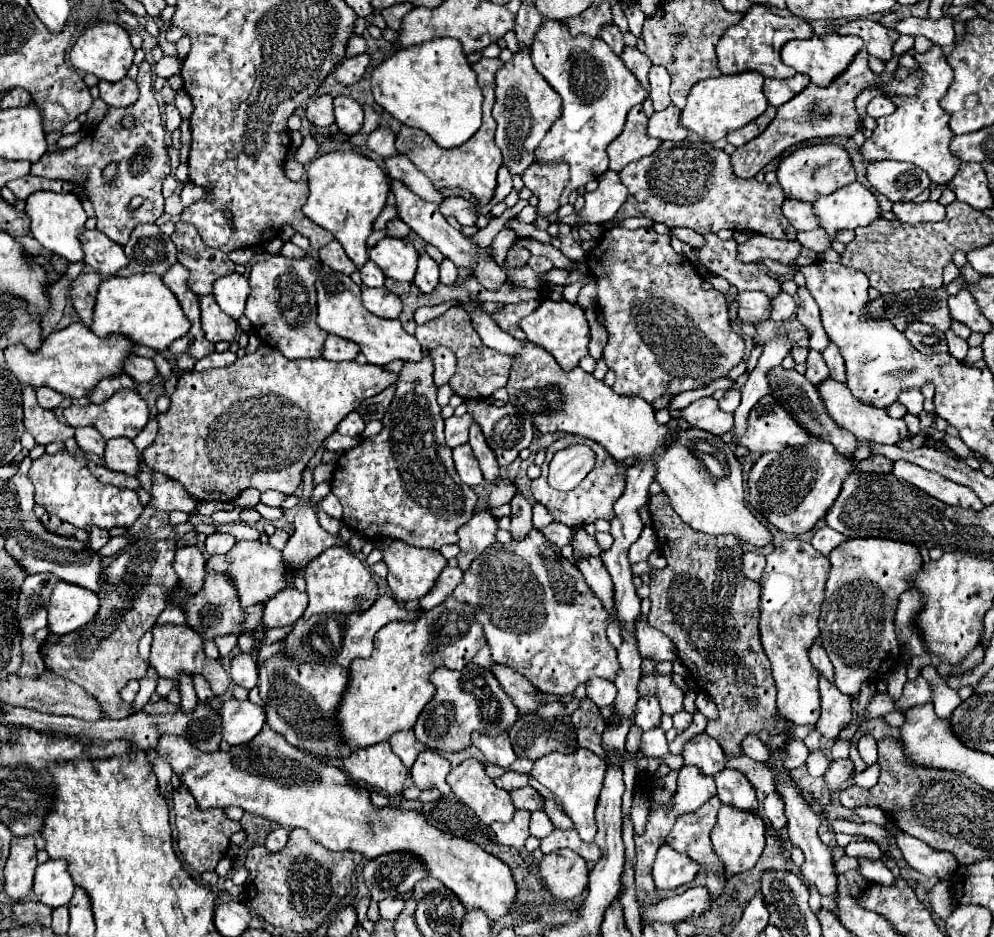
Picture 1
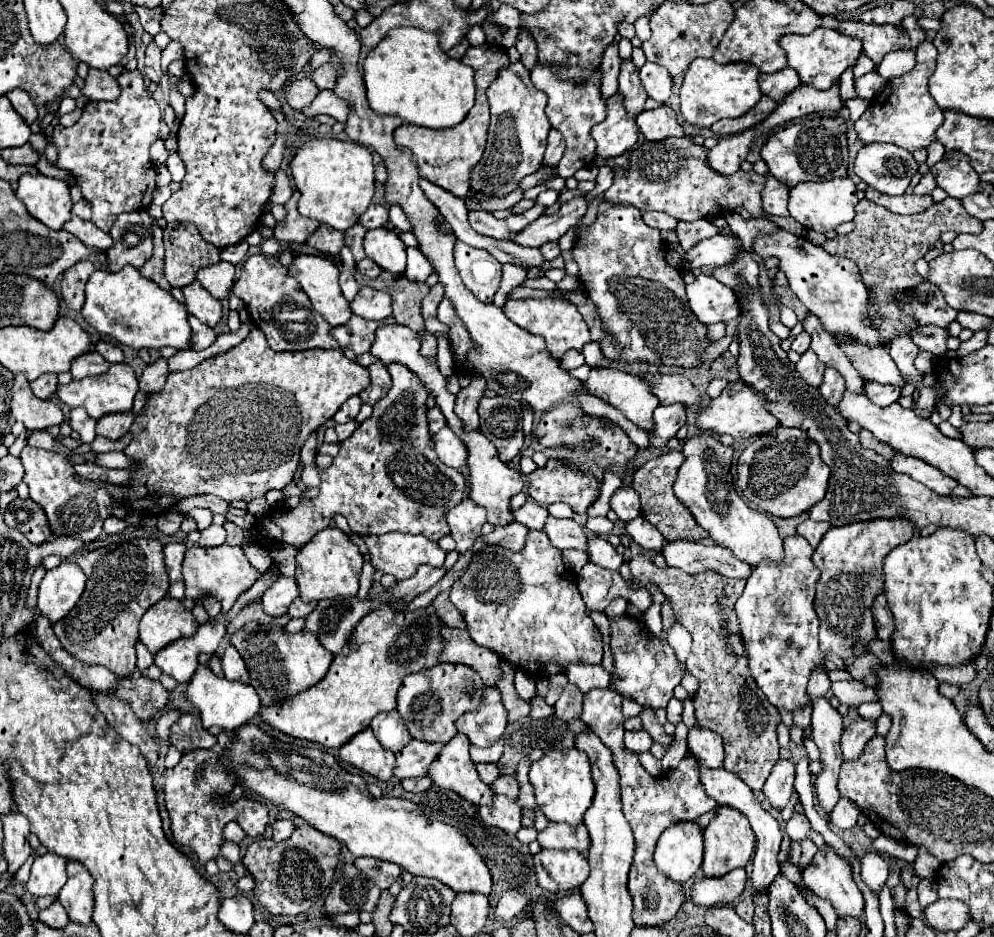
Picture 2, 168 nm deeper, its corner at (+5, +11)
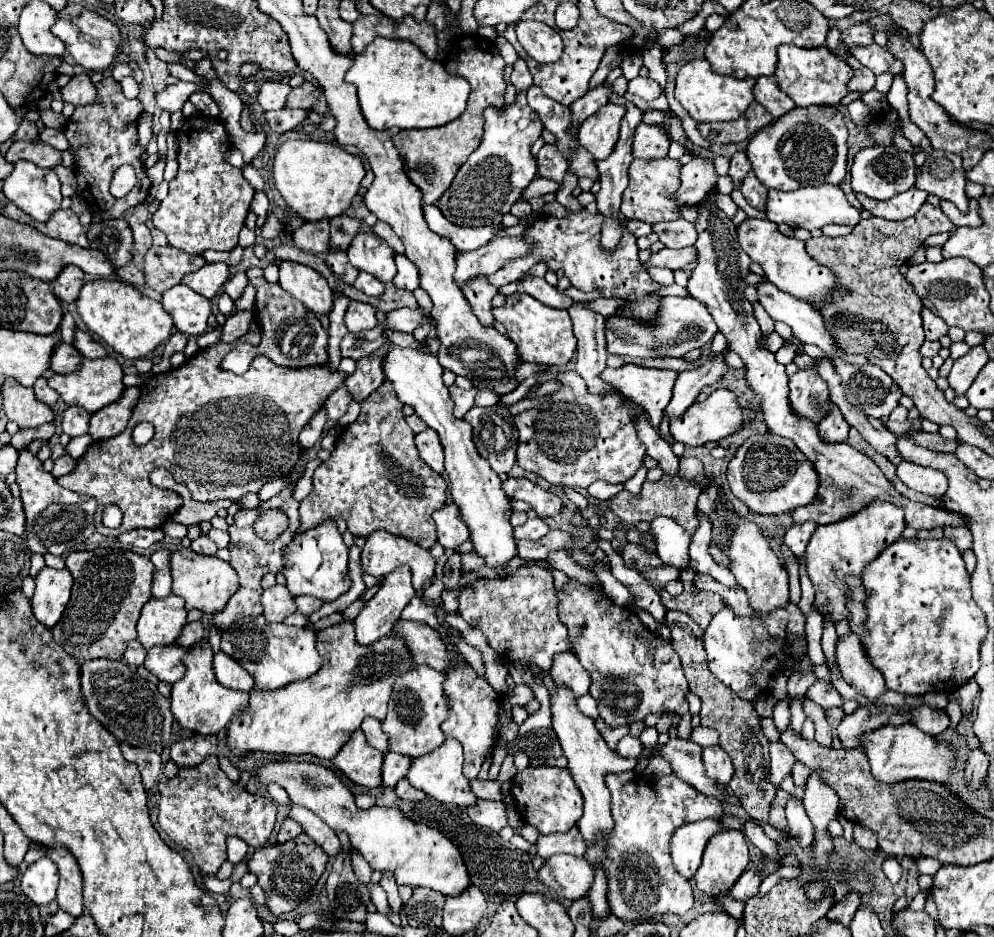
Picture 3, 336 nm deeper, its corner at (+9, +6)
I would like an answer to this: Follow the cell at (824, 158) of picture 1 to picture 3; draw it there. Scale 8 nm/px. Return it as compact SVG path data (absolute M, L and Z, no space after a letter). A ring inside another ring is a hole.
M795 107L783 117L775 119L767 127L759 129L745 149L747 159L751 161L753 173L767 189L781 189L781 191L795 191L807 185L823 185L833 183L839 185L845 177L845 163L847 163L847 127L843 123L843 113L837 107Z

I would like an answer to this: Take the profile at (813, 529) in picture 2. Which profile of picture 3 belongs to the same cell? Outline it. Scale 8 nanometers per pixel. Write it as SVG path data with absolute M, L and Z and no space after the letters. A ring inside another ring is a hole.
M807 521L803 525L793 525L785 531L785 545L797 555L797 557L803 557L805 555L805 547L813 535L813 531L817 529L817 523L813 521Z

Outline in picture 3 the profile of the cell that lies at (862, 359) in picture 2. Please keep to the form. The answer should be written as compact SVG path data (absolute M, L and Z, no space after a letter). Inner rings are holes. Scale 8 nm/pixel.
M761 281L761 283L757 285L757 297L759 297L759 303L765 307L765 311L769 313L769 317L771 317L773 321L783 321L783 323L787 323L787 325L791 327L793 335L795 335L801 343L813 343L813 345L821 347L827 355L837 355L837 357L841 357L841 359L845 359L845 361L849 361L849 363L857 363L857 365L867 363L867 359L865 359L863 355L845 355L845 353L835 345L833 337L827 333L827 329L825 329L825 325L823 325L823 315L821 315L813 305L809 305L807 301L799 301L797 297L791 297L789 293L783 293L783 291L777 289L775 285L771 285L771 281Z

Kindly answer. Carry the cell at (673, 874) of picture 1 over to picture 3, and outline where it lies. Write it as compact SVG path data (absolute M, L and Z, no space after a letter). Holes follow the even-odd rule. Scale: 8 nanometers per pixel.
M703 819L695 823L687 823L679 827L671 839L671 857L677 871L691 879L701 865L701 855L709 837L723 831L723 823L719 819Z

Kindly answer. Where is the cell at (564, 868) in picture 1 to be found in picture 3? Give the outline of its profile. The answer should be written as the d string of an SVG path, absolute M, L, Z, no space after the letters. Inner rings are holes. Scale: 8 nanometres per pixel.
M553 855L545 861L539 871L539 879L565 899L587 897L595 871L587 865L585 857L575 855Z

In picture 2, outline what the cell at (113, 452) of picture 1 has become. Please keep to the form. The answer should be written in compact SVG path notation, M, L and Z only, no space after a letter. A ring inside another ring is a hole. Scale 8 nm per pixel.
M125 412L125 414L109 414L103 416L97 422L97 434L109 440L119 440L133 424L133 412Z

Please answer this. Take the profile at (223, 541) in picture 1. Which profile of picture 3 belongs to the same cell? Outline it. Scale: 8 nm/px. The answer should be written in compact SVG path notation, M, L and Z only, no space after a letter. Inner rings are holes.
M201 535L199 539L195 539L191 543L191 549L195 553L201 553L201 555L215 555L217 553L217 545L207 537L207 535Z

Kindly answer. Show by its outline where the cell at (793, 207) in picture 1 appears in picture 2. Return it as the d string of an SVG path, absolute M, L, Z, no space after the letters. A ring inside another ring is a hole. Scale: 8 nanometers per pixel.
M767 174L765 188L761 192L763 196L763 210L773 216L789 216L787 210L787 200L789 200L789 186L781 184L773 176Z

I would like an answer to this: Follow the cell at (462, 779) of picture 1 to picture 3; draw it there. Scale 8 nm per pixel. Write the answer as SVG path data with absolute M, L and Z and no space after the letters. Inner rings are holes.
M445 739L443 745L423 757L415 757L411 761L411 769L407 771L407 781L415 787L415 789L421 789L425 791L429 797L441 801L441 803L455 803L455 805L463 805L463 807L469 807L469 805L475 805L477 797L473 795L471 787L469 787L469 781L465 779L463 771L463 751L461 751L461 745L459 741L455 739Z

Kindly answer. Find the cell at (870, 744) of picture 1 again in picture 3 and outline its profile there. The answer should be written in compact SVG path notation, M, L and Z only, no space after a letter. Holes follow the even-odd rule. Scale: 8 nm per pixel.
M921 705L921 707L915 707L915 713L913 713L913 721L915 725L929 733L929 735L941 735L947 727L949 727L949 715L945 711L937 711L937 709L931 709L927 705Z

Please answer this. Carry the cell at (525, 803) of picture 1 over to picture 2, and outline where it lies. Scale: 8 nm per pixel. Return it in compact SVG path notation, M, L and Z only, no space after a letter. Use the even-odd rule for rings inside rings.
M499 776L493 784L491 784L495 794L503 794L507 798L517 798L519 794L519 786L517 786L517 778L515 776Z

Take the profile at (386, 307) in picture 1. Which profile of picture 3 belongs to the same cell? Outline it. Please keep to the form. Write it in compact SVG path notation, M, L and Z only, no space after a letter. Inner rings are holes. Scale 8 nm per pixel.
M351 301L349 309L345 313L345 325L347 325L349 333L361 333L361 331L373 329L377 325L375 307L371 307L367 303Z

